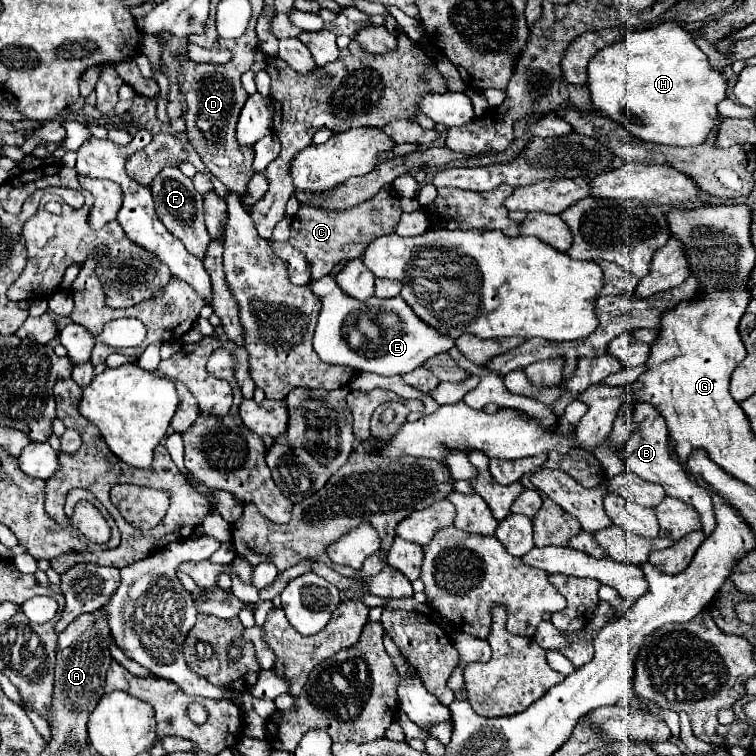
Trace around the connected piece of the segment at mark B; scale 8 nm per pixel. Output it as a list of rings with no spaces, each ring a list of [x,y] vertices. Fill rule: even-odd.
[[[640,402],[636,406],[636,412],[634,412],[634,420],[638,424],[638,432],[632,434],[626,442],[626,448],[624,448],[624,462],[626,462],[626,468],[632,470],[634,474],[638,474],[640,478],[644,480],[650,480],[650,482],[656,482],[656,484],[662,484],[666,488],[666,494],[672,496],[672,498],[678,498],[678,500],[684,500],[686,504],[694,506],[702,518],[702,526],[704,526],[704,534],[710,534],[716,526],[716,520],[714,520],[714,508],[712,508],[712,496],[710,496],[710,490],[704,488],[704,486],[698,486],[694,480],[690,480],[690,476],[686,476],[684,472],[684,466],[672,458],[670,454],[670,446],[668,446],[668,430],[666,430],[666,422],[662,420],[662,416],[646,402]]]

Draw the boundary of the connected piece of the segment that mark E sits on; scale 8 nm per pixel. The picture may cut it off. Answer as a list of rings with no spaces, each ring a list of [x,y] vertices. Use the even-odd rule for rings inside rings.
[[[324,276],[320,280],[312,280],[308,288],[314,296],[320,298],[322,310],[318,316],[318,324],[314,330],[314,350],[326,364],[340,364],[360,372],[374,372],[380,376],[394,376],[406,374],[424,364],[424,360],[448,352],[454,348],[454,338],[438,334],[436,328],[430,328],[426,322],[418,320],[414,310],[402,300],[402,296],[380,300],[372,296],[366,304],[358,302],[356,298],[346,296],[334,276]],[[368,306],[382,306],[384,310],[394,310],[394,322],[384,326],[380,314],[370,314]],[[358,324],[362,328],[358,328]],[[382,326],[382,328],[380,328]]]

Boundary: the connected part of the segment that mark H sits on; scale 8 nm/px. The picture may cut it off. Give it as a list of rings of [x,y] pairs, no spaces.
[[[664,22],[648,30],[632,32],[624,40],[602,48],[588,64],[588,86],[594,106],[604,110],[610,120],[622,124],[632,136],[654,144],[698,146],[718,126],[716,106],[726,98],[728,78],[710,66],[708,56],[696,46],[690,32],[676,22]]]

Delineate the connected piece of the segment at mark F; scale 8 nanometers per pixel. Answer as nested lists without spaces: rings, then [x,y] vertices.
[[[166,166],[150,184],[152,196],[154,196],[154,210],[158,212],[158,218],[168,228],[170,234],[174,234],[188,252],[192,252],[198,258],[204,258],[204,252],[210,244],[210,236],[204,226],[204,208],[202,208],[202,196],[198,196],[192,178],[186,178],[176,166]]]

